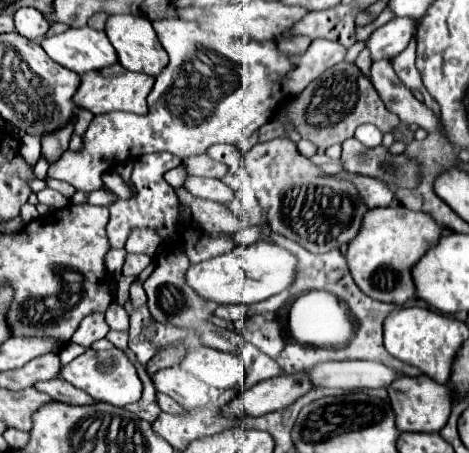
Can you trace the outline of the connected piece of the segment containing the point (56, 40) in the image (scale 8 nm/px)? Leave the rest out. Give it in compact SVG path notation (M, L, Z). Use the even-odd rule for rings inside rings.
M90 26L70 28L62 34L44 38L40 46L58 64L76 74L108 68L118 62L114 46L110 44L108 36Z

